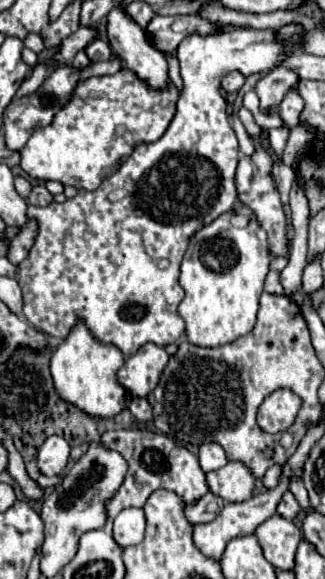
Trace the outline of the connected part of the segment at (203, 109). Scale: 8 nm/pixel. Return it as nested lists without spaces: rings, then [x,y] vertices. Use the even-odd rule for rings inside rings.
[[[288,23],[280,29],[238,27],[212,35],[186,35],[178,47],[184,91],[168,131],[154,143],[136,145],[120,169],[104,179],[98,189],[80,189],[76,197],[66,199],[62,205],[28,205],[28,217],[38,221],[40,231],[30,255],[18,265],[18,283],[24,293],[24,315],[38,331],[64,339],[76,321],[84,319],[96,339],[116,345],[126,359],[146,343],[166,347],[186,333],[184,319],[178,315],[178,305],[184,299],[184,289],[178,285],[180,261],[190,237],[230,211],[238,197],[236,165],[240,151],[228,121],[226,101],[220,95],[220,81],[230,71],[240,71],[248,77],[280,67],[286,57],[300,49],[304,33],[306,29],[300,23]]]

